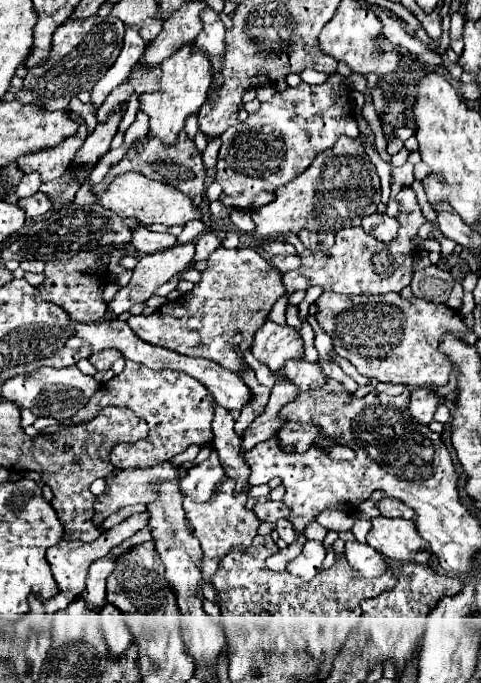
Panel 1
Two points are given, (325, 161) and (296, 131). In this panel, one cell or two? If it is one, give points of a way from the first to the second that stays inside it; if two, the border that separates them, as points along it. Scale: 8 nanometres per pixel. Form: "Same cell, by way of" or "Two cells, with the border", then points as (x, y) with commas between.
Two cells, with the border (260, 208), (273, 202), (279, 187), (291, 182), (296, 176), (307, 170), (321, 151), (325, 152), (328, 148), (334, 147), (340, 136), (358, 137)

